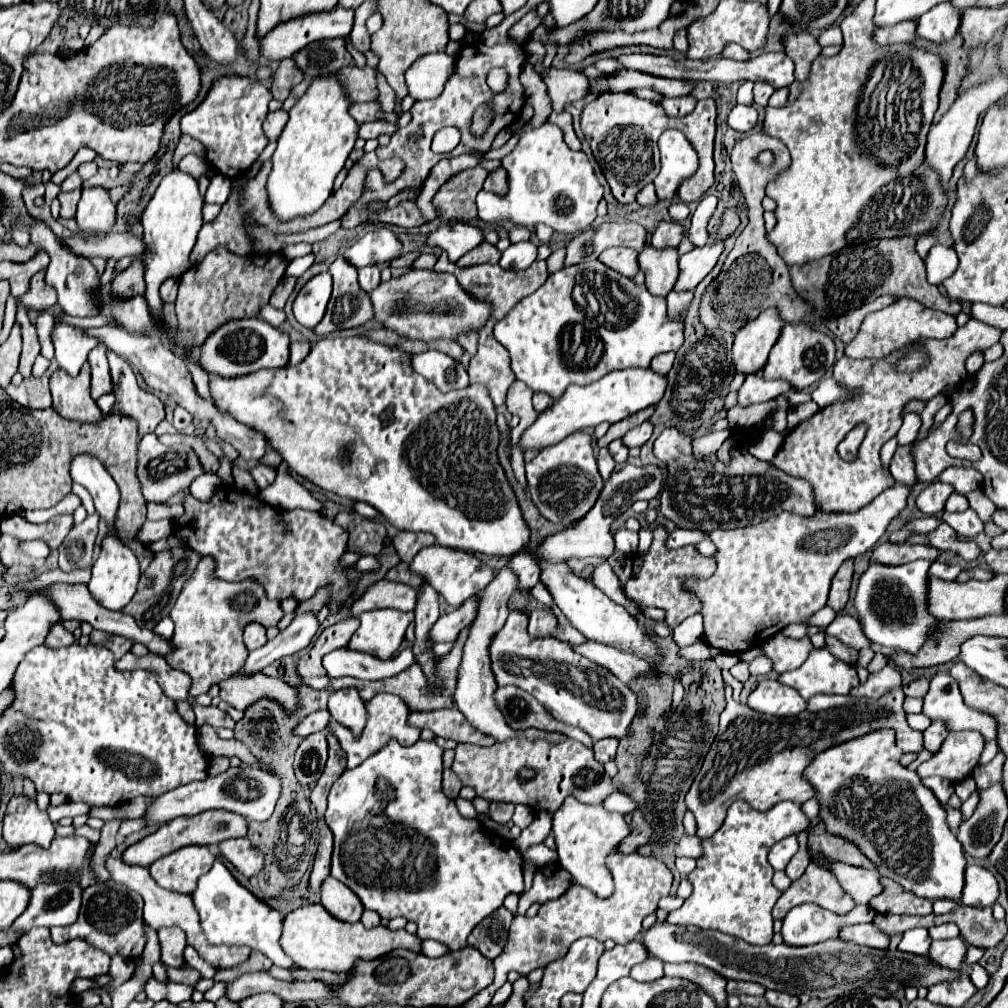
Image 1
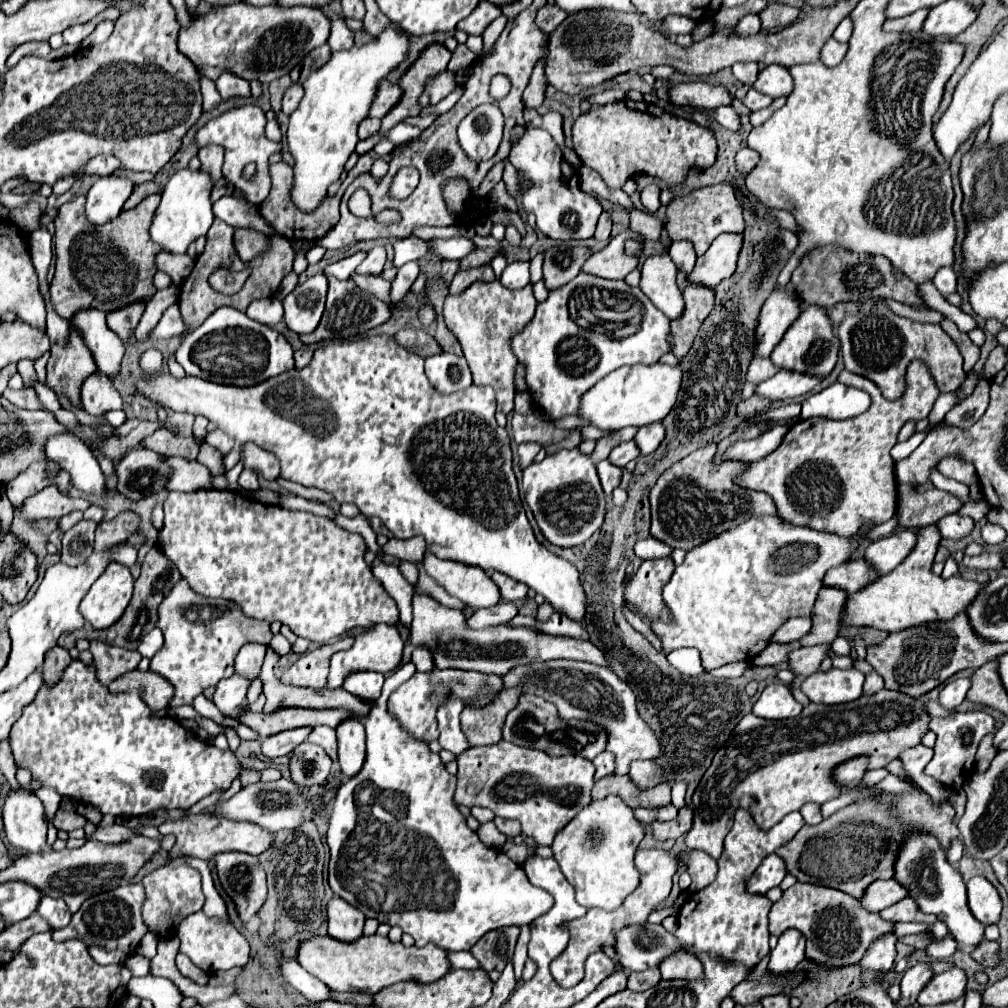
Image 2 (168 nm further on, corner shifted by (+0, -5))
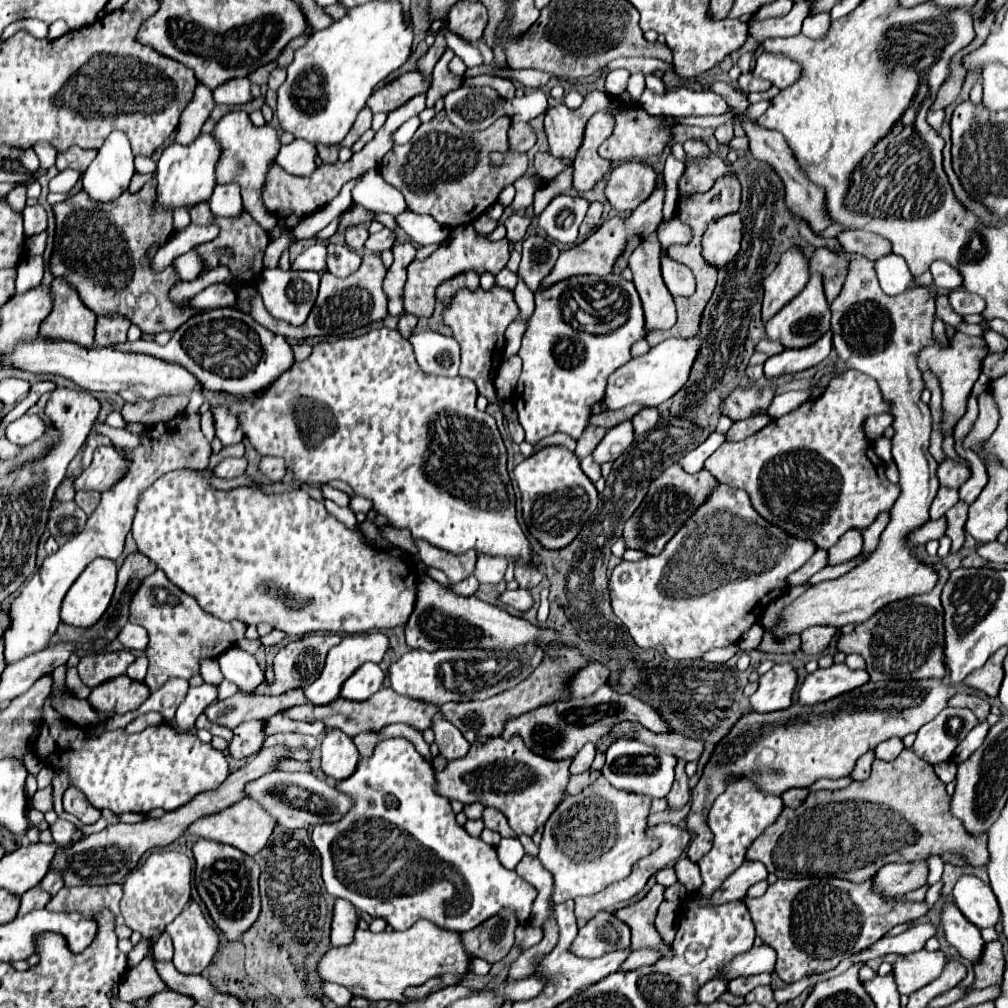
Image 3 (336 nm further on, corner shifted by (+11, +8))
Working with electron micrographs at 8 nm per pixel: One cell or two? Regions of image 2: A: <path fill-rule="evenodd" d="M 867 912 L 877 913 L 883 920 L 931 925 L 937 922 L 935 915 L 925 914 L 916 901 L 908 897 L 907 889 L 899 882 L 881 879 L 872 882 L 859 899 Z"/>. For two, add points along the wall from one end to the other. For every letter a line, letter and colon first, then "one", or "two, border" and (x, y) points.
A: two, border (907, 897), (905, 896), (895, 903), (884, 907), (877, 913)

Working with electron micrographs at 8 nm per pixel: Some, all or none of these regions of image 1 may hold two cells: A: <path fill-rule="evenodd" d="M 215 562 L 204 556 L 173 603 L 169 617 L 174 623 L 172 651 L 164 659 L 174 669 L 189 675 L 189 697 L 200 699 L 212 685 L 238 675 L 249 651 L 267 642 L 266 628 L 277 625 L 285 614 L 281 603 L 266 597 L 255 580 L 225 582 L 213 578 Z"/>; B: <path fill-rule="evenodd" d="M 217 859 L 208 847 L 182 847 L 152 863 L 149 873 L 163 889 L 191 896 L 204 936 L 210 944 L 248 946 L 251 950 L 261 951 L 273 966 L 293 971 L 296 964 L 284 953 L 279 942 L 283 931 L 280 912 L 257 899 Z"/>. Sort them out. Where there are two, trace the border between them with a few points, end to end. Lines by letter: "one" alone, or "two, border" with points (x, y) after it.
A: two, border (265, 628), (259, 623), (251, 622), (243, 630), (242, 642), (248, 652)
B: two, border (216, 859), (200, 878), (191, 895)

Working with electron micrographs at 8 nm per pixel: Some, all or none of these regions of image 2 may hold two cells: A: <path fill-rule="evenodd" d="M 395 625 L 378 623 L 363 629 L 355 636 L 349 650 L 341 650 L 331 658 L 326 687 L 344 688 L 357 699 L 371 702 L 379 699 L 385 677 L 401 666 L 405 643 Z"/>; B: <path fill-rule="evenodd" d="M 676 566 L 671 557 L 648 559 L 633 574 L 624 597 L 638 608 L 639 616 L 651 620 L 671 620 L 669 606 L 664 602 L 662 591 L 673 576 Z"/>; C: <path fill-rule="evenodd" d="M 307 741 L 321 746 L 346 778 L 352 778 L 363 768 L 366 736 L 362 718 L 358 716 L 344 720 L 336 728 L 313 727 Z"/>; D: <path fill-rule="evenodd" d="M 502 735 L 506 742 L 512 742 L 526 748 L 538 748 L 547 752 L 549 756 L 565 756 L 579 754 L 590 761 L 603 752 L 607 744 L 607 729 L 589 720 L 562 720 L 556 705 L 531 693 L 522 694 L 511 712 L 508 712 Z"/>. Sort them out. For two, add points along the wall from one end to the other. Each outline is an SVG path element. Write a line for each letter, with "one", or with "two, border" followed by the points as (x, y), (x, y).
A: two, border (385, 676), (381, 672), (373, 670), (351, 671), (342, 680), (341, 686)
B: one
C: two, border (335, 728), (336, 747), (337, 766)
D: one

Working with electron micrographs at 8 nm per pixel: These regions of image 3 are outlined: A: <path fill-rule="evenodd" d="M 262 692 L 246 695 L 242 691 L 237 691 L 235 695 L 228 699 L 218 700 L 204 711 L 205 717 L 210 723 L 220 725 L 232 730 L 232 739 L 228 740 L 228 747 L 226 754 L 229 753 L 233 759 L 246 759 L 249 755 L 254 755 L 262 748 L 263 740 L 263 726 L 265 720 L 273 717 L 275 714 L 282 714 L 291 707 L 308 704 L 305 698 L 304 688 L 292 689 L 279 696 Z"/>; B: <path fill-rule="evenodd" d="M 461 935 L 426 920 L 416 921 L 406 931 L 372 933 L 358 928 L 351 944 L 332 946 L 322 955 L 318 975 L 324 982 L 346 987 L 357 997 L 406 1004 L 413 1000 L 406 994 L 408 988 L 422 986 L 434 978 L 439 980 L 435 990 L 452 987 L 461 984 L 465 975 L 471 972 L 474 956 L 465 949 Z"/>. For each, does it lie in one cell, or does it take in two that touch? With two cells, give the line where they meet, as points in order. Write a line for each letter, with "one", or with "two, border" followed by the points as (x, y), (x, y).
A: two, border (264, 720), (253, 719), (240, 722), (231, 729)
B: one

